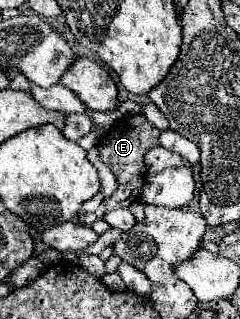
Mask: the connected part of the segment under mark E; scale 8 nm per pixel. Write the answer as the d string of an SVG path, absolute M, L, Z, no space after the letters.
M128 115L124 119L120 119L120 123L116 123L102 139L100 139L100 159L110 167L110 171L116 175L118 181L118 189L102 201L102 205L92 211L92 213L84 213L80 215L80 223L90 227L96 219L100 219L104 215L104 211L108 209L118 209L118 207L130 207L134 201L140 199L140 191L142 191L142 183L146 179L146 165L144 165L144 155L150 151L150 147L158 147L158 137L160 131L150 127L150 123L146 123L144 115Z

